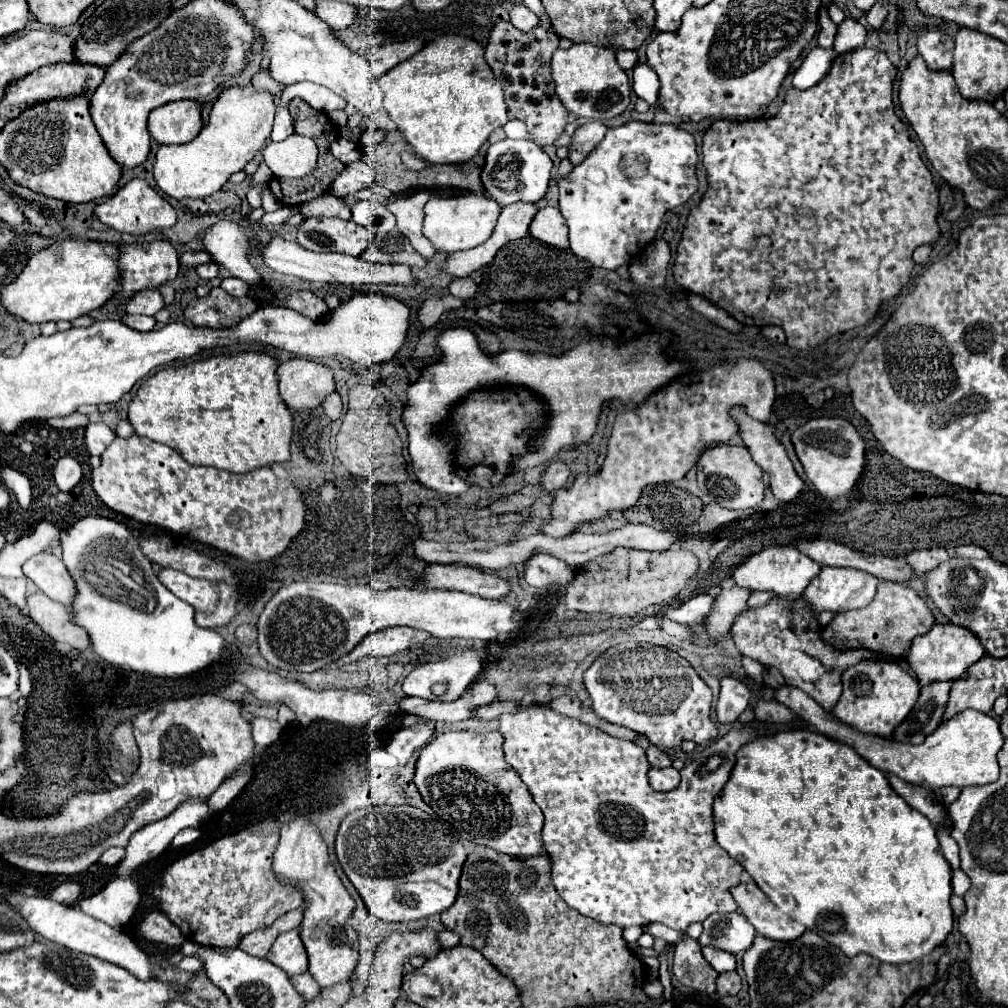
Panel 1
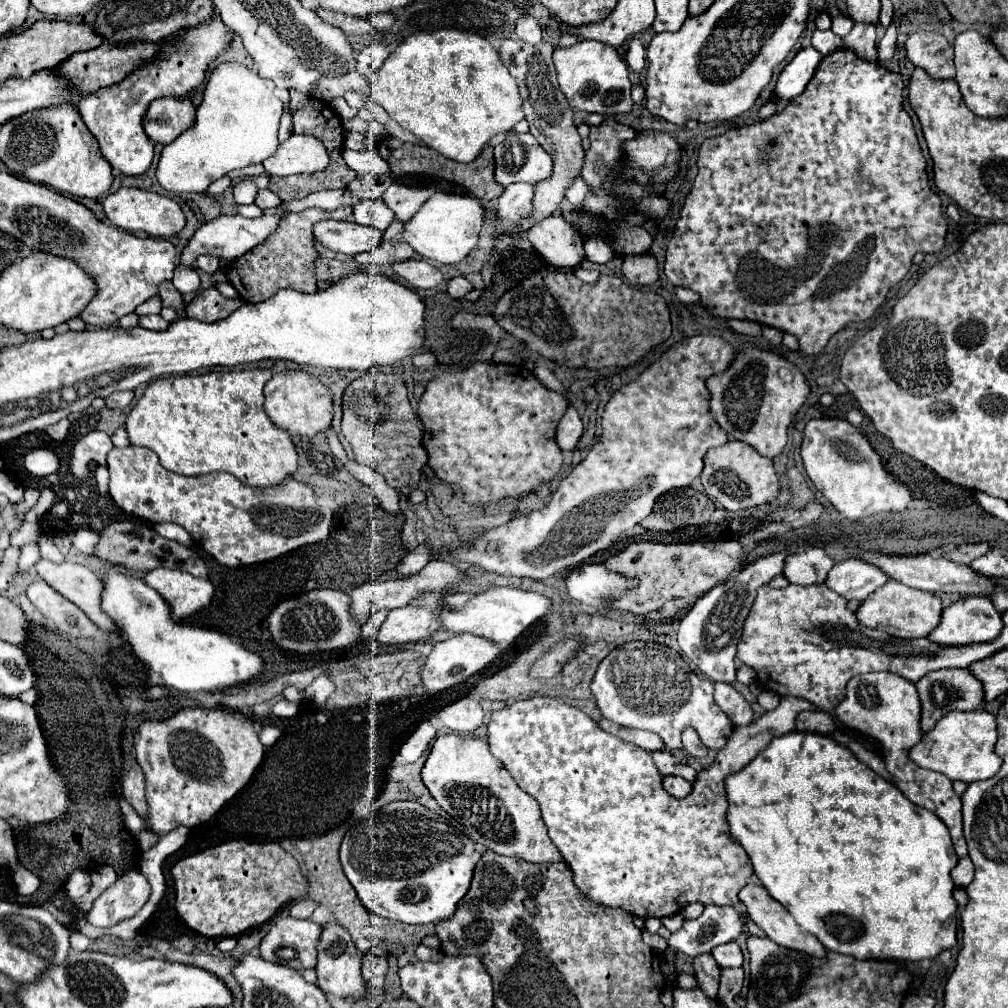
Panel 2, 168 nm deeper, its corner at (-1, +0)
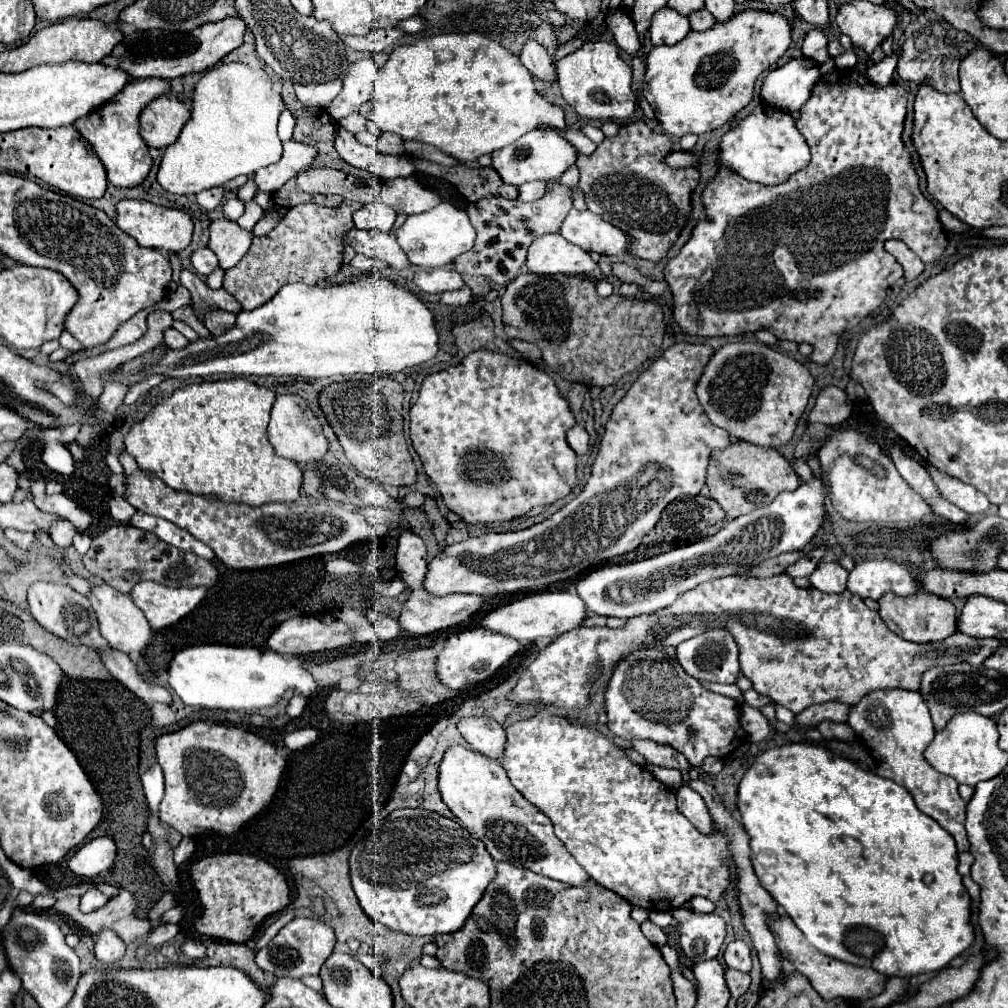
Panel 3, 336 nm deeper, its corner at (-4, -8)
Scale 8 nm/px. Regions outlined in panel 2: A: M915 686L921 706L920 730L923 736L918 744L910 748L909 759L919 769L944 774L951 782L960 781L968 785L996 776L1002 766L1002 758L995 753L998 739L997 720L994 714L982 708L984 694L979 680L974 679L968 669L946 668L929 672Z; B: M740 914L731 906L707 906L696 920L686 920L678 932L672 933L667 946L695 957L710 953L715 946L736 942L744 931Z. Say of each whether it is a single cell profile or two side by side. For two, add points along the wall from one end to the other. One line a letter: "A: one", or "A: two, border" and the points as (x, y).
A: two, border (981, 707), (967, 710), (953, 709), (923, 734)
B: one

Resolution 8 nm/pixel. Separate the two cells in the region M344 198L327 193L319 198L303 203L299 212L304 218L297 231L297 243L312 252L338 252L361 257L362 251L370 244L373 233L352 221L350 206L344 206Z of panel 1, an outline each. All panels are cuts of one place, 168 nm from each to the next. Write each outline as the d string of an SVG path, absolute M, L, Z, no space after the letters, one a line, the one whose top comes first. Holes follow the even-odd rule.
M327 193L319 198L303 203L299 206L299 212L302 218L307 220L312 217L335 217L342 220L352 219L350 206L344 206L344 198L338 198Z
M312 217L303 221L298 226L297 243L312 252L338 252L361 257L373 236L352 219Z

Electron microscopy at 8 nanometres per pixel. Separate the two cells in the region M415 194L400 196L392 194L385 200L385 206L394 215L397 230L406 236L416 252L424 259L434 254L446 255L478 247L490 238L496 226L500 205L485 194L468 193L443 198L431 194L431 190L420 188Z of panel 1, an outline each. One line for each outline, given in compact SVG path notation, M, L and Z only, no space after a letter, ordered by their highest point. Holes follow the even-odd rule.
M420 188L415 194L400 196L392 194L385 200L385 206L394 215L397 230L406 236L416 252L424 259L432 259L436 249L422 234L423 208L431 197L431 190Z
M468 193L443 198L431 195L423 208L422 234L432 243L437 253L446 255L478 247L490 238L496 226L500 205L485 194Z

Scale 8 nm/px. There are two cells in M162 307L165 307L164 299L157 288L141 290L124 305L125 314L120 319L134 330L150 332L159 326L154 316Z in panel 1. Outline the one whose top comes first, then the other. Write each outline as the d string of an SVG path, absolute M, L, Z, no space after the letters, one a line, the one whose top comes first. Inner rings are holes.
M157 288L141 290L124 305L125 314L130 315L150 315L165 307L164 299Z
M124 314L120 316L123 320L123 324L126 324L134 330L139 332L150 332L150 330L155 330L158 328L159 324L156 323L154 316L150 315L130 315Z

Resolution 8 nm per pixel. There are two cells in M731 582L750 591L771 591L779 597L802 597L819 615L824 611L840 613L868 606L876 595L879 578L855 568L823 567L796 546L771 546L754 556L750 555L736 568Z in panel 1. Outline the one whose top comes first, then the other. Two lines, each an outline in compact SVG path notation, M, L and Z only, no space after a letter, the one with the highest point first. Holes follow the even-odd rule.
M771 546L762 552L750 555L731 576L731 582L750 591L771 591L775 596L799 598L811 580L818 576L822 567L803 554L796 546Z
M824 566L818 576L811 580L801 597L818 615L824 611L840 613L845 612L845 610L855 610L868 606L876 595L878 583L879 578L862 570Z

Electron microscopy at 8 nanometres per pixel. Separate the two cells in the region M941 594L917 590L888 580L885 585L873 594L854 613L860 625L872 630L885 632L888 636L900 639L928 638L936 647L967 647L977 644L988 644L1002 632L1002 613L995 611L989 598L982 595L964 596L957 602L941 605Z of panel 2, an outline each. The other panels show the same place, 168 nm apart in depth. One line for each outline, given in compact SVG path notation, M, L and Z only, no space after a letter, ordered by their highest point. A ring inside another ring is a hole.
M888 580L885 585L873 594L861 606L856 607L854 613L860 625L872 630L885 632L888 636L900 639L925 638L937 628L944 604L941 605L941 594L935 595L932 592L917 590L900 584L895 580Z
M982 595L964 596L957 602L947 604L937 628L926 637L936 647L967 647L988 644L1002 632L1002 613L995 611L989 598Z

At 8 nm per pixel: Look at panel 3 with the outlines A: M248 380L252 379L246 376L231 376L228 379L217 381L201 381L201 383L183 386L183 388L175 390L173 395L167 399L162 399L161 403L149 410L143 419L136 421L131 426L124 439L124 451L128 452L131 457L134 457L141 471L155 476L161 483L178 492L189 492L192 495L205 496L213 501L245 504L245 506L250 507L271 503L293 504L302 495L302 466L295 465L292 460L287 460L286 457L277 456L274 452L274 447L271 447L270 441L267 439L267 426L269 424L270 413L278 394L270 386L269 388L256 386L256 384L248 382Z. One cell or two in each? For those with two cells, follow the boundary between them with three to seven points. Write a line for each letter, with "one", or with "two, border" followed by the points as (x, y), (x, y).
A: one

